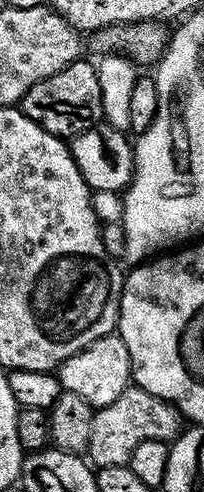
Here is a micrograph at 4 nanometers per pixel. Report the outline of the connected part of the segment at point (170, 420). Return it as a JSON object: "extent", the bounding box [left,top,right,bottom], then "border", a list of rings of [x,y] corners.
{"extent":[88,386,184,469],"border":[[[131,386],[108,406],[97,409],[92,420],[92,438],[88,460],[95,469],[129,465],[132,452],[145,440],[173,441],[183,431],[184,418],[168,402],[148,394],[148,390]]]}

